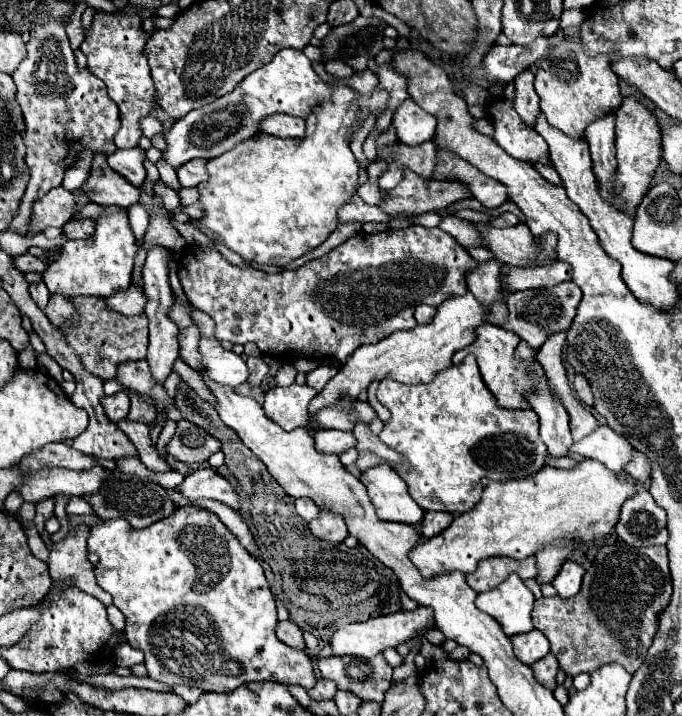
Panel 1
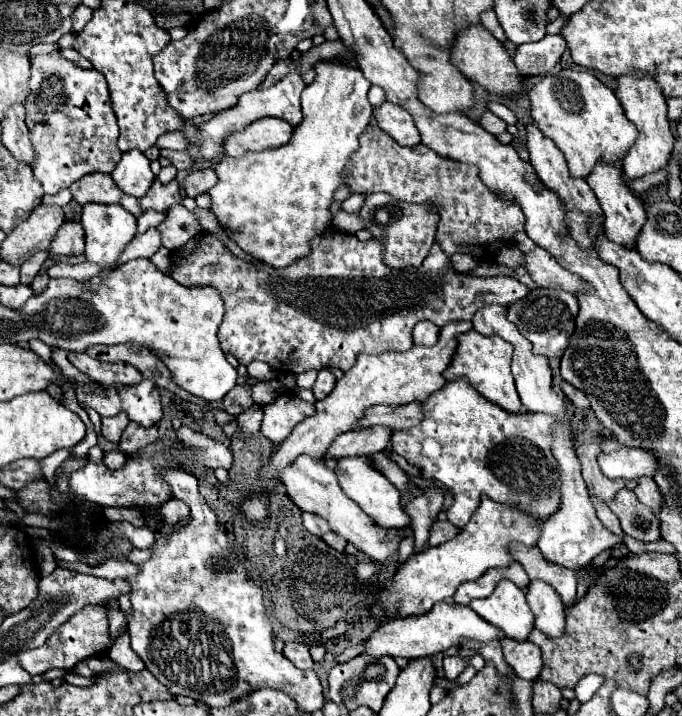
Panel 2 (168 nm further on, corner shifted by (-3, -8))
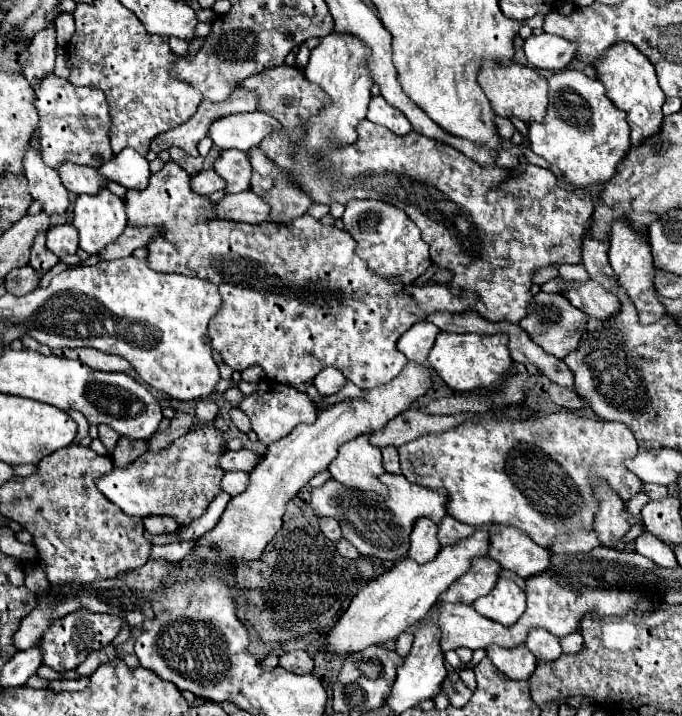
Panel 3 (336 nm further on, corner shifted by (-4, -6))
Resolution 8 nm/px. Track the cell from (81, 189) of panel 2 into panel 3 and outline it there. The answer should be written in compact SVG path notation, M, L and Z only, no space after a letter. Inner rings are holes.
M63 162L59 168L61 184L73 194L97 194L107 186L107 180L91 166L77 166L71 162Z

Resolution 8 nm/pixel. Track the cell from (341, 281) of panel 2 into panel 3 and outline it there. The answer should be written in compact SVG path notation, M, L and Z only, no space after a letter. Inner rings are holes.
M167 162L163 166L163 170L159 170L157 174L151 176L149 186L145 190L127 190L125 194L125 210L127 210L127 222L129 226L161 226L161 234L157 234L157 238L153 238L153 242L149 242L147 246L147 266L155 272L177 272L177 274L185 274L185 276L197 276L203 280L209 280L213 284L217 284L217 288L221 290L221 310L217 312L217 316L213 316L213 320L209 322L209 346L213 350L217 350L223 358L225 364L229 364L233 370L243 372L245 368L259 364L267 378L277 380L281 384L291 384L291 386L299 386L311 378L315 378L323 368L327 366L335 366L339 368L347 380L351 380L355 386L359 386L361 390L371 390L375 386L387 384L393 378L397 378L397 374L403 370L403 366L407 364L407 358L397 352L395 344L399 340L399 336L403 332L407 332L415 322L419 322L425 314L431 312L439 312L439 310L449 310L449 312L465 312L467 306L471 306L475 302L473 294L465 294L461 298L455 298L451 294L451 290L447 286L437 286L437 284L425 284L425 286L399 286L399 284L391 284L385 278L369 272L369 268L365 266L365 262L355 254L355 240L345 232L345 230L337 230L335 226L323 226L319 220L311 218L311 216L301 216L295 220L295 224L291 222L289 226L277 226L275 222L263 222L263 224L243 224L243 222L233 222L233 220L225 220L225 218L209 218L209 212L213 210L213 202L207 196L195 194L191 190L191 176L175 162Z

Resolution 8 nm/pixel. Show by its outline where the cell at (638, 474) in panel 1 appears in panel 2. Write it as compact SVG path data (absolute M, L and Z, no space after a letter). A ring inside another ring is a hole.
M638 478L638 486L634 488L636 496L640 502L644 502L646 506L650 506L656 514L660 512L660 504L662 504L662 496L660 496L660 490L656 486L656 482L652 478Z

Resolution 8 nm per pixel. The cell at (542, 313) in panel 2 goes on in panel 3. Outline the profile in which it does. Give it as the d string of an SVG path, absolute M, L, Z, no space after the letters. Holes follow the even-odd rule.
M539 292L531 304L529 304L529 314L519 322L521 328L529 332L529 336L551 356L555 358L565 358L573 350L577 350L581 336L585 334L589 316L581 310L577 310L563 294L545 294Z

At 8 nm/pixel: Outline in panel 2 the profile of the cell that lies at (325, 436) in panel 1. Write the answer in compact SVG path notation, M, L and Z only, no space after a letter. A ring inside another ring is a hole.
M372 426L372 428L344 432L332 442L326 456L340 460L346 456L366 456L366 454L382 452L388 446L390 434L392 434L392 430L388 430L384 426Z

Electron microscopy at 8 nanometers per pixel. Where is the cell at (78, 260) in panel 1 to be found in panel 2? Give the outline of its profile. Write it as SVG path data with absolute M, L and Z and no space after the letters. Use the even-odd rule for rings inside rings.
M86 204L82 208L80 224L84 226L84 232L86 232L86 252L84 252L86 260L102 266L102 270L96 276L82 280L80 284L84 284L84 288L98 288L100 280L104 280L108 272L114 272L120 266L118 262L120 254L124 252L128 242L136 236L136 218L118 204Z

